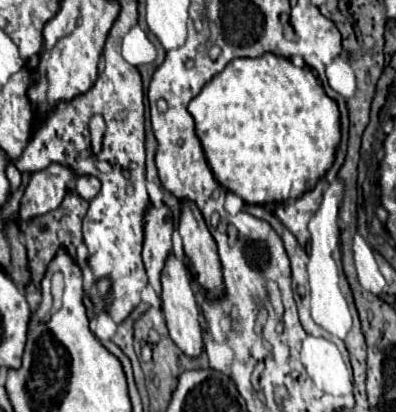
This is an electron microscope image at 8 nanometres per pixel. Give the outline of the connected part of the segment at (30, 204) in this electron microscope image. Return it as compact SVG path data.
M33 173L29 179L29 185L25 187L25 193L21 197L21 209L19 219L27 221L39 215L45 215L53 209L57 209L63 201L63 197L69 191L71 181L75 175L53 175L53 173Z

